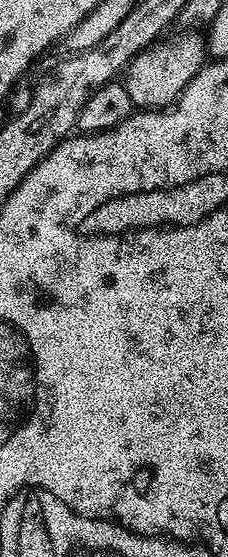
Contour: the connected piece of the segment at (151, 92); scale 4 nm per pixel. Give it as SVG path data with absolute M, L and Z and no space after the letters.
M196 30L169 31L155 43L141 49L132 57L122 72L122 82L126 86L126 94L130 94L133 105L140 110L159 110L175 104L180 91L198 74L198 70L206 63L206 40Z

